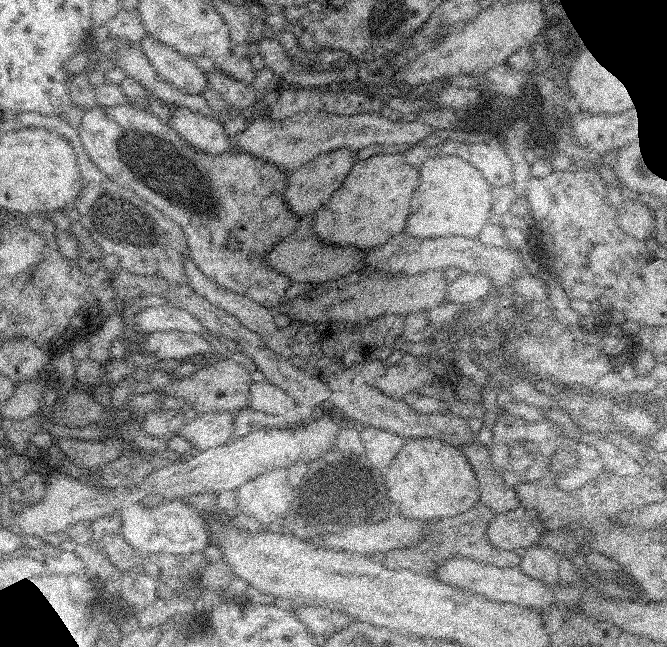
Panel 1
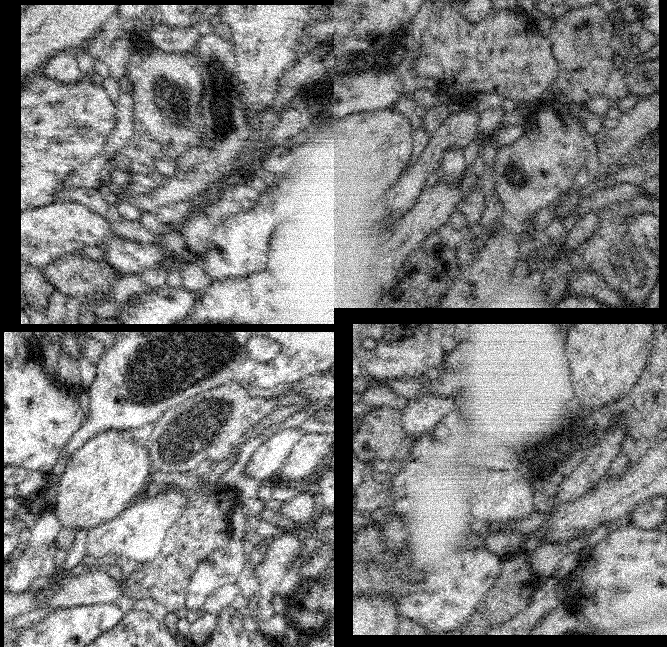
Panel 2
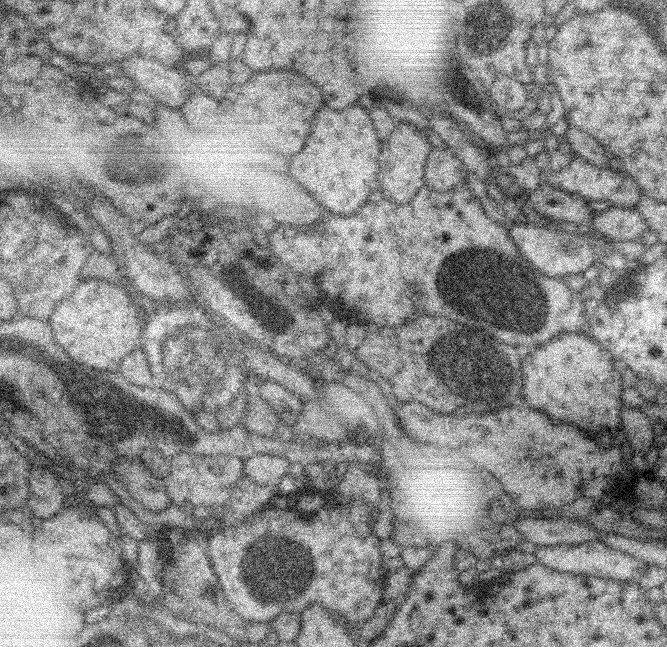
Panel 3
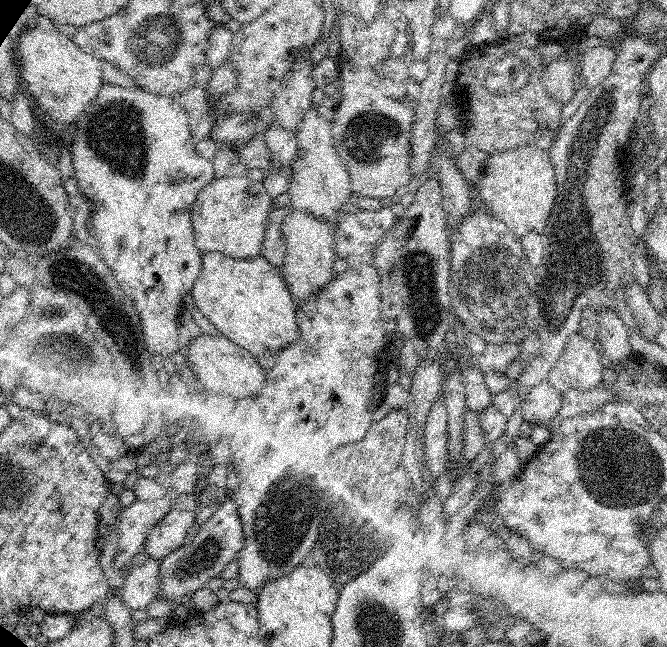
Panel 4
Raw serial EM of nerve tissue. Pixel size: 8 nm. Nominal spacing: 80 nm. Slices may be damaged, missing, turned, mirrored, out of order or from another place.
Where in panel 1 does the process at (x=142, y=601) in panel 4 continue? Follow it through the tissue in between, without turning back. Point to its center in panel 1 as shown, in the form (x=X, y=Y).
(x=180, y=72)

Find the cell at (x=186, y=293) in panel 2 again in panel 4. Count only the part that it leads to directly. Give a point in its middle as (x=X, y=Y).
(x=206, y=556)

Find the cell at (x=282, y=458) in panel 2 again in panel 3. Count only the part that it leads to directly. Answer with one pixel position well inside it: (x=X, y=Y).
(x=542, y=463)

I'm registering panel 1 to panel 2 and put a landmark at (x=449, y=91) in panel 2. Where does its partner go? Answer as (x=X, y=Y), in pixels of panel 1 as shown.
(x=538, y=232)

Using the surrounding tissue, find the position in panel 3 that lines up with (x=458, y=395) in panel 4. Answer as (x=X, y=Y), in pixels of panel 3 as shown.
(x=305, y=388)

